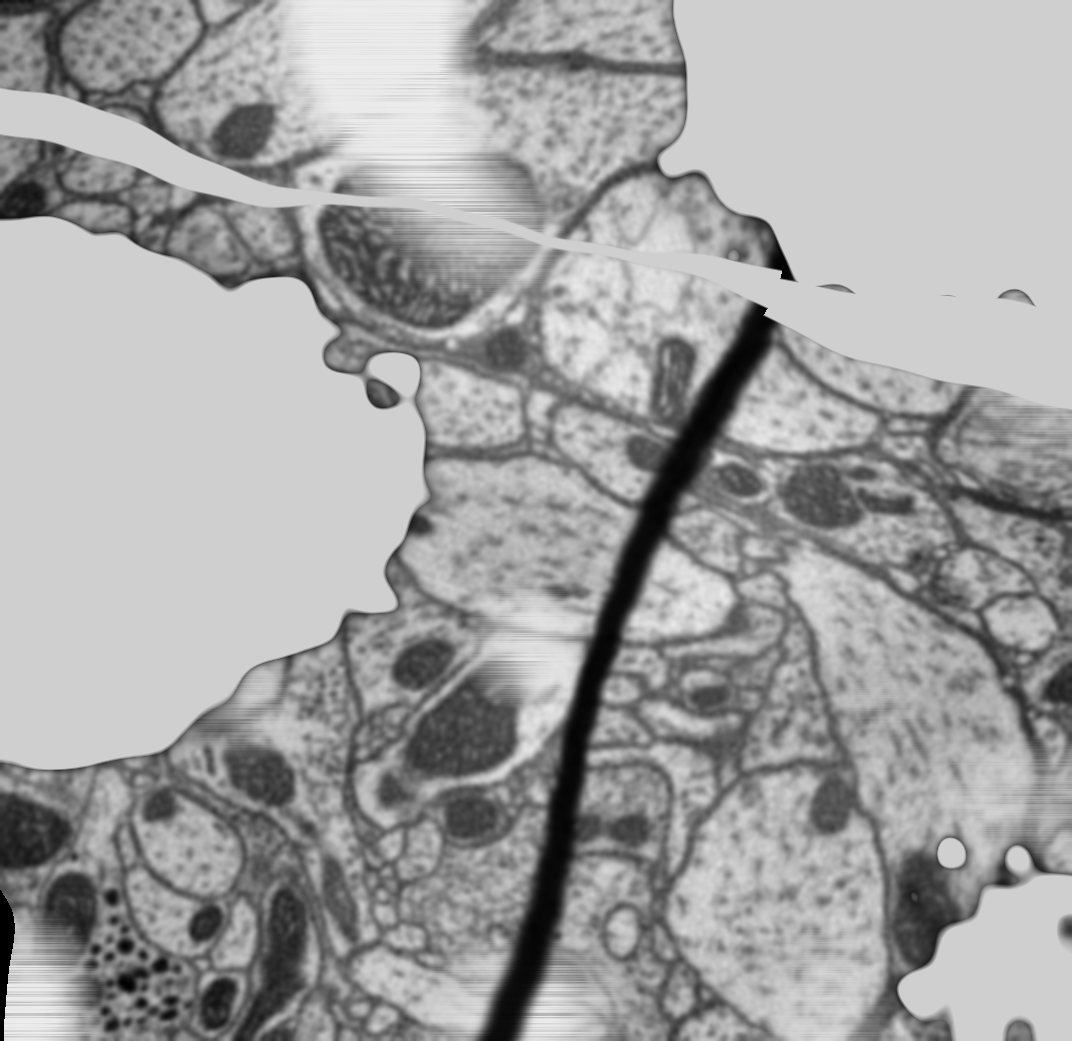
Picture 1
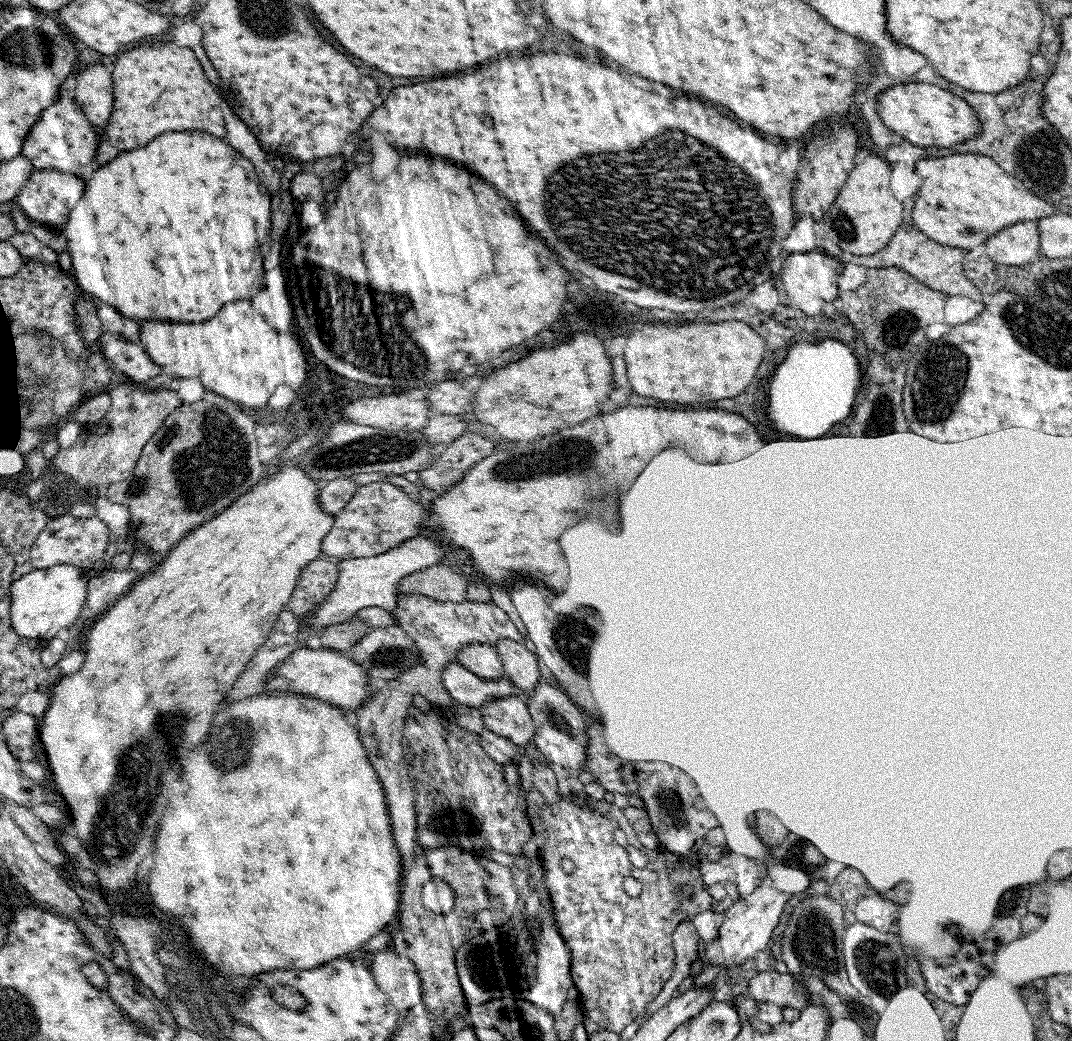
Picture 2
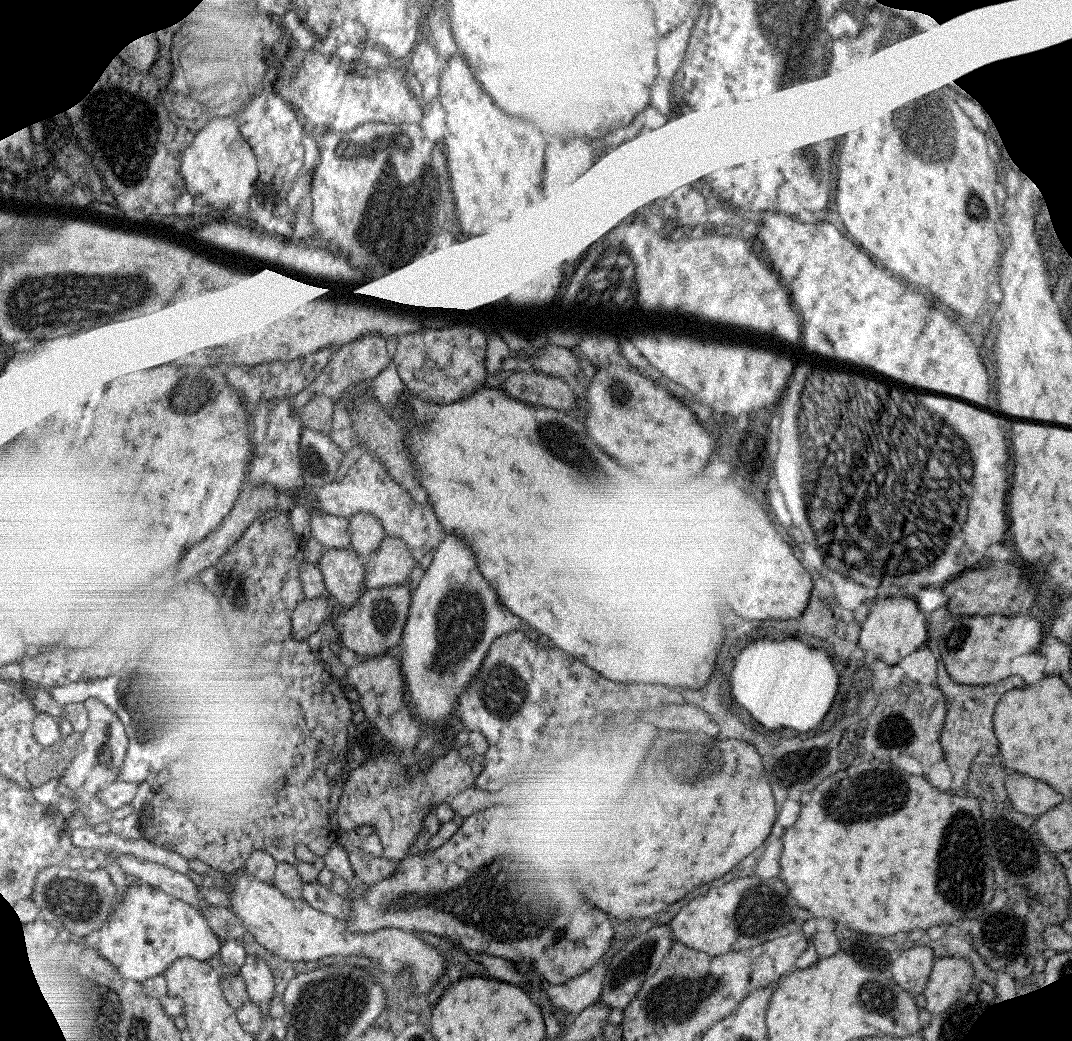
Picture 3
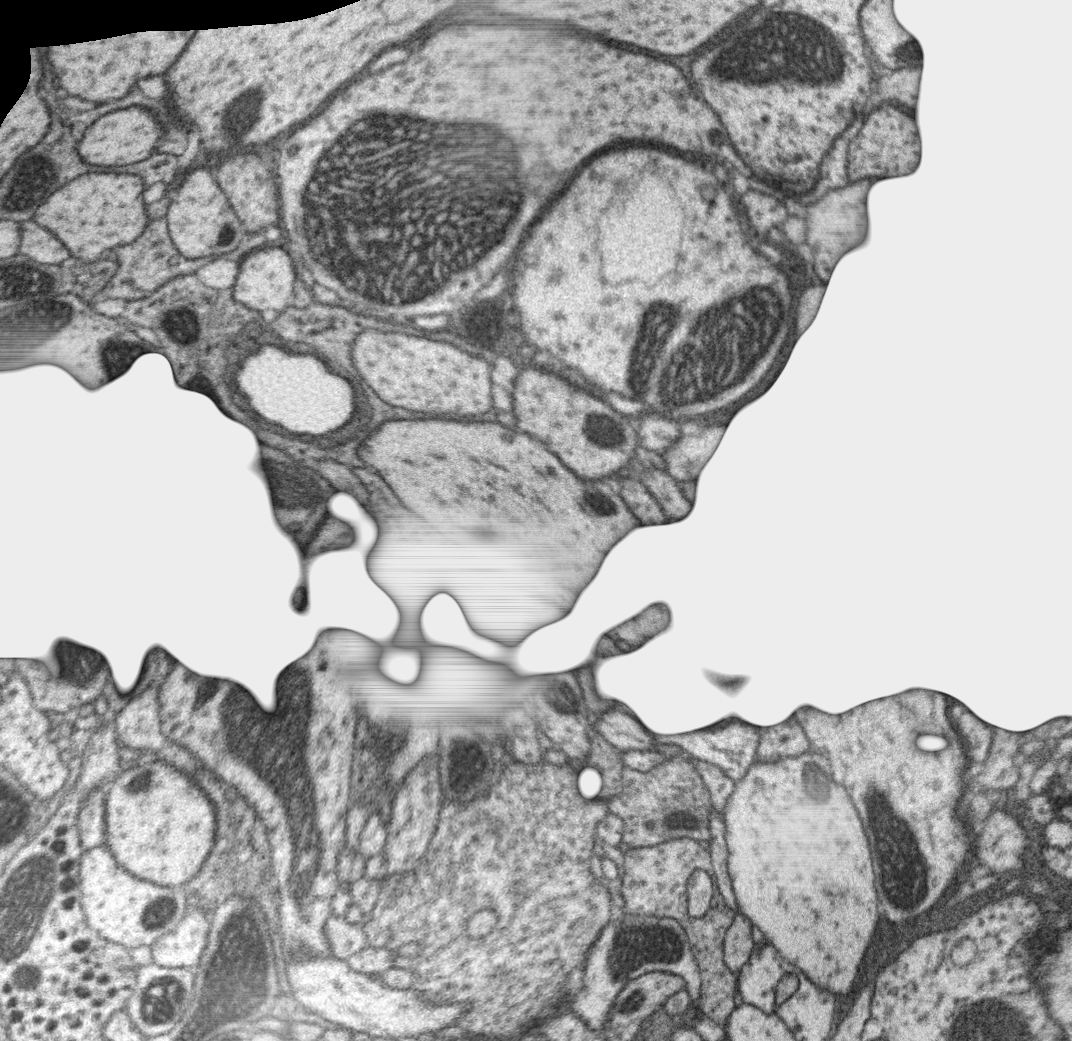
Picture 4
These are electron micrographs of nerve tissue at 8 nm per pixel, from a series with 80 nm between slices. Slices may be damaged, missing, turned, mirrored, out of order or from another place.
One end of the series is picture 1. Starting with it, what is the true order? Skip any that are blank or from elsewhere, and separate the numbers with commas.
1, 4, 3, 2

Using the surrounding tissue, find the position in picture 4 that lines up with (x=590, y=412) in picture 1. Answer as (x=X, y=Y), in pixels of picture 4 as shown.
(x=561, y=393)

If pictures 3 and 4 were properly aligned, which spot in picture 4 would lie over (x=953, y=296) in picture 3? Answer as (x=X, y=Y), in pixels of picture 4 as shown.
(x=540, y=1)

